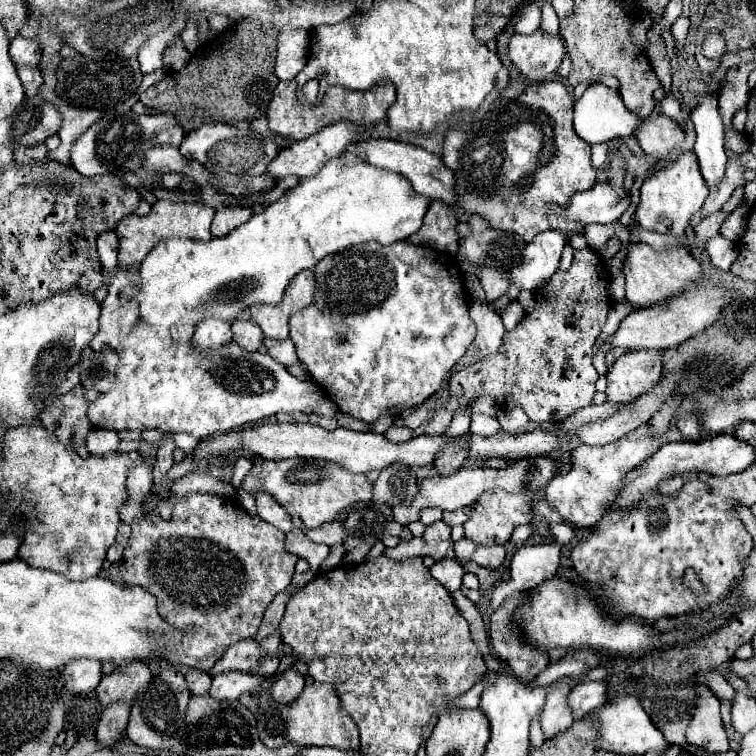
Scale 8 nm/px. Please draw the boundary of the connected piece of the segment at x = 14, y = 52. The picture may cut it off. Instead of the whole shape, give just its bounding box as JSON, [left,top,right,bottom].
[9,36,41,66]

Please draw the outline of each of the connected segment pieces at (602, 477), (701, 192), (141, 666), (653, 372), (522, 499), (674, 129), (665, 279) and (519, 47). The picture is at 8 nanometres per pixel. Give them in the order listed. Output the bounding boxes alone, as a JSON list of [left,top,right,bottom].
[[545,424,683,528],[635,150,707,236],[97,660,151,704],[607,350,663,404],[463,492,533,544],[635,114,685,158],[623,242,701,308],[509,30,565,80]]

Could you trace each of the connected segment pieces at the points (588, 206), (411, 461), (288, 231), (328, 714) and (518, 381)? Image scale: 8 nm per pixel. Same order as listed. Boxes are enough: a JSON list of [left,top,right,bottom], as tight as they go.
[[555,182,631,224],[193,424,451,474],[139,156,431,328],[257,684,359,750],[451,248,609,424]]

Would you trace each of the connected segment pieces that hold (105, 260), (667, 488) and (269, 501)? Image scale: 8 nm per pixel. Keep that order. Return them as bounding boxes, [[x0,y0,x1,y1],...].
[[97,232,119,270],[659,476,683,496],[255,492,293,534]]

